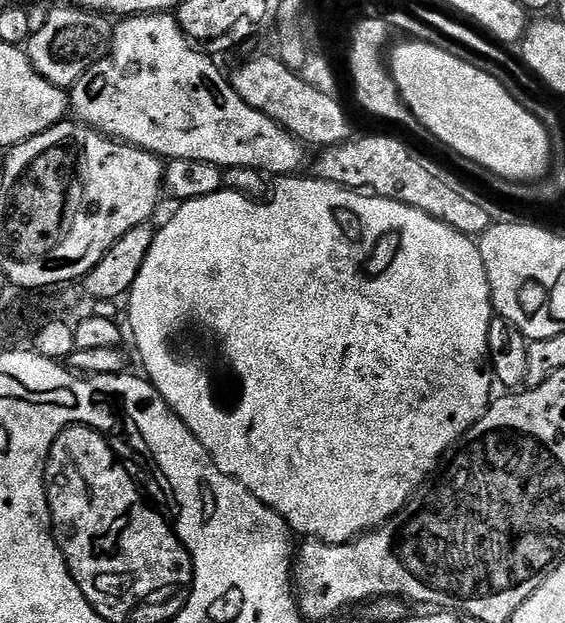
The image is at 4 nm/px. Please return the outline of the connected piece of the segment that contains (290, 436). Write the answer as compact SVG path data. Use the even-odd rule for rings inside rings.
M283 177L283 178L280 178L280 179L279 179L279 180L278 180L278 182L276 182L276 183L279 183L279 184L277 184L277 185L276 185L276 187L275 187L275 196L273 196L273 197L272 197L272 199L271 199L271 200L269 200L269 201L268 201L268 203L254 203L254 201L253 201L253 200L251 200L251 199L246 199L246 197L245 197L245 196L243 196L243 195L242 195L242 193L241 193L241 192L239 192L239 191L230 191L230 189L224 189L224 190L222 190L222 191L214 191L214 193L212 193L212 194L211 194L211 195L210 195L210 196L209 196L209 197L201 197L201 198L200 198L200 199L188 199L188 200L186 200L186 201L183 201L183 202L180 202L180 203L179 203L179 204L178 204L178 206L176 206L176 207L179 207L179 208L177 208L177 209L176 209L176 211L175 211L175 216L173 216L173 217L172 217L172 219L171 219L171 220L169 220L169 221L168 221L168 223L167 223L167 224L165 224L165 225L164 225L164 227L163 227L163 228L161 228L161 229L160 229L160 231L159 231L159 232L158 232L158 231L157 231L157 230L156 230L156 231L155 231L155 232L154 232L154 235L153 235L153 238L152 238L152 241L151 241L151 245L150 245L150 247L148 247L148 248L147 248L147 256L146 256L146 257L145 257L145 265L141 265L141 273L137 273L137 281L133 281L133 285L132 285L132 286L131 286L131 289L130 289L130 292L129 292L129 294L128 294L128 295L127 295L127 296L126 296L126 299L125 299L125 304L126 304L126 303L127 303L127 323L128 323L128 325L129 325L129 326L131 326L131 335L132 335L132 337L133 337L133 338L135 338L135 341L136 341L136 343L137 343L137 344L138 344L138 345L139 345L139 359L140 359L140 361L141 361L141 362L143 362L143 365L144 365L144 367L145 367L145 368L146 368L146 369L147 369L147 372L145 372L145 375L146 375L146 378L147 378L147 379L148 379L148 380L149 380L149 381L150 381L150 383L151 383L151 384L152 384L152 385L154 385L154 387L155 387L155 388L156 388L156 389L157 389L157 393L161 393L161 397L162 397L162 398L163 398L163 399L164 399L164 400L165 400L165 401L166 401L166 403L167 403L167 404L168 404L168 405L169 405L169 406L171 406L171 408L173 408L173 409L174 409L174 410L175 410L175 412L176 412L176 413L177 413L177 417L181 417L181 421L182 421L182 422L183 422L183 423L184 423L184 424L185 424L185 425L186 425L186 427L188 427L188 428L189 428L189 430L190 430L190 431L192 431L192 432L193 432L193 433L194 433L194 435L195 435L195 436L196 436L196 437L197 437L197 441L201 441L201 445L202 445L202 446L203 446L203 447L204 447L204 449L205 449L205 450L206 450L206 451L208 451L208 453L209 453L209 454L210 454L210 455L211 455L211 460L212 460L212 461L214 461L214 462L215 462L215 464L216 464L216 465L217 465L217 469L221 469L221 473L225 473L225 474L226 474L226 475L228 475L228 476L229 476L229 477L233 477L233 478L234 478L234 479L235 479L235 480L237 480L237 482L238 482L238 483L240 483L240 484L241 484L241 485L245 485L245 489L249 489L249 493L253 493L253 497L257 497L257 498L258 498L258 499L260 499L260 500L261 500L261 502L262 502L262 503L263 503L263 504L265 504L265 505L266 505L266 507L268 507L268 508L269 508L269 509L273 509L273 510L274 510L274 511L276 511L276 513L277 513L277 514L278 514L278 515L280 515L280 517L281 517L281 518L283 518L283 519L284 519L284 521L285 521L285 522L286 522L286 523L287 523L287 526L288 526L288 527L290 527L290 528L291 528L291 530L292 530L292 532L294 532L294 534L295 534L295 535L296 535L296 536L299 536L299 535L307 535L307 536L303 536L303 537L306 537L306 538L307 538L307 539L308 539L308 540L311 540L311 541L318 541L318 542L320 542L320 543L350 543L350 542L351 542L351 540L352 540L352 539L358 539L358 538L359 538L359 536L360 536L360 535L362 535L362 534L364 534L364 533L366 533L366 532L369 532L369 531L373 531L373 530L375 530L375 528L376 528L376 527L379 527L379 526L381 526L381 525L382 525L382 524L383 524L383 523L385 523L385 522L387 522L387 520L389 520L389 519L391 519L391 518L392 518L392 517L394 517L394 515L396 515L396 514L397 514L397 513L398 513L398 511L400 511L400 510L401 510L401 508L403 508L403 507L405 507L405 506L407 506L407 500L408 500L408 499L410 499L410 498L411 498L411 495L412 495L412 493L414 493L414 492L415 492L415 490L417 490L417 489L418 489L418 488L419 488L419 487L422 487L422 486L423 486L423 484L424 484L424 483L426 483L426 482L427 482L427 480L428 480L428 478L429 478L429 476L430 476L430 475L431 475L431 474L432 474L432 472L434 472L434 470L435 470L435 468L436 468L436 467L438 467L438 466L439 466L439 460L440 460L440 459L442 459L442 458L443 458L443 456L444 456L444 455L446 455L446 454L447 454L447 452L448 452L448 451L450 451L450 450L451 450L451 446L452 446L452 445L453 445L453 444L454 444L454 443L458 443L458 441L459 441L459 438L460 438L460 437L462 437L462 435L464 435L464 433L465 433L465 432L466 432L466 431L467 431L467 430L468 430L468 429L470 429L470 428L471 428L471 426L473 426L473 425L474 425L474 424L475 424L475 422L476 422L476 421L477 421L477 420L478 420L478 419L479 419L479 418L481 418L481 417L482 417L482 415L483 415L483 414L485 414L485 412L486 412L486 411L487 411L487 408L488 408L488 406L489 406L489 404L490 404L490 403L491 403L491 402L492 402L492 399L493 399L493 394L492 394L492 395L491 395L491 383L492 383L492 387L493 387L493 372L492 372L492 370L491 370L491 368L490 368L490 366L489 366L489 325L490 325L490 324L491 324L491 320L492 320L492 318L493 318L493 308L492 308L492 305L491 305L491 286L490 286L490 285L489 285L489 281L488 281L488 280L487 280L487 274L486 274L486 273L485 273L485 265L484 265L484 264L483 264L483 262L482 262L482 261L481 261L481 253L480 253L480 252L479 252L479 244L478 244L478 242L476 242L476 240L475 240L475 239L474 239L474 238L472 238L472 236L469 236L469 235L462 235L462 234L461 234L461 233L460 233L460 232L459 232L459 231L454 231L454 229L453 229L453 228L452 228L452 227L450 227L450 226L449 226L449 225L445 225L445 224L444 224L444 223L442 223L442 222L441 222L441 221L437 221L437 220L436 220L436 219L434 219L434 218L433 218L433 217L429 217L429 216L428 216L428 215L426 215L426 214L425 214L425 213L421 213L421 212L420 212L420 211L418 211L418 210L417 210L417 209L413 209L413 208L412 208L412 207L410 207L410 206L409 206L409 205L401 205L401 204L400 204L400 203L398 203L398 202L397 202L397 201L389 201L389 200L388 200L388 199L382 199L382 198L381 198L381 197L380 197L380 195L373 195L373 194L370 194L370 193L360 193L360 192L357 192L357 191L353 191L353 190L350 190L350 189L348 189L348 188L345 188L345 187L338 187L338 185L336 185L336 184L335 184L335 183L327 183L327 182L325 182L325 180L323 180L323 179L321 179L321 178L318 178L318 177L310 177L310 178L311 178L311 179L299 179L299 178L303 178L303 177ZM195 312L197 312L197 313L203 313L203 312L204 312L204 313L203 313L203 314L202 314L202 316L203 316L203 319L204 319L204 320L205 320L205 321L206 321L206 323L207 323L207 325L208 325L208 326L210 326L210 325L214 325L214 326L216 326L216 328L217 328L217 329L221 329L221 337L222 337L222 339L223 339L223 344L224 344L224 345L225 345L225 346L223 346L223 349L221 349L221 351L203 351L203 349L207 349L207 347L209 347L209 345L211 345L211 343L215 343L215 341L211 341L211 337L195 337L195 333L193 333L193 335L187 335L187 333L181 333L181 326L182 326L182 327L191 327L191 325L193 325L193 323L189 323L189 321L185 321L185 320L187 320L187 319L191 319L191 318L193 318L193 316L194 316L194 314L195 314ZM192 359L196 359L196 360L197 360L197 361L227 361L227 360L228 360L228 361L229 361L229 362L231 362L231 367L232 367L232 369L233 369L233 370L235 370L235 375L236 375L236 377L237 377L237 378L239 378L239 383L240 383L240 385L241 385L241 386L243 386L243 393L242 393L242 395L241 395L241 397L240 397L240 399L239 399L239 404L237 404L237 405L236 405L236 407L235 407L235 411L222 411L222 409L221 409L221 408L219 408L219 407L218 407L218 405L217 405L217 404L215 404L215 403L211 403L211 379L210 379L210 377L209 377L209 376L207 376L207 375L195 375L195 371L194 371L194 369L193 369L193 368L191 368L191 367L190 367L190 365L189 365L189 364L187 364L187 363L189 363L189 362L188 362L188 361L191 361L191 360L192 360Z

